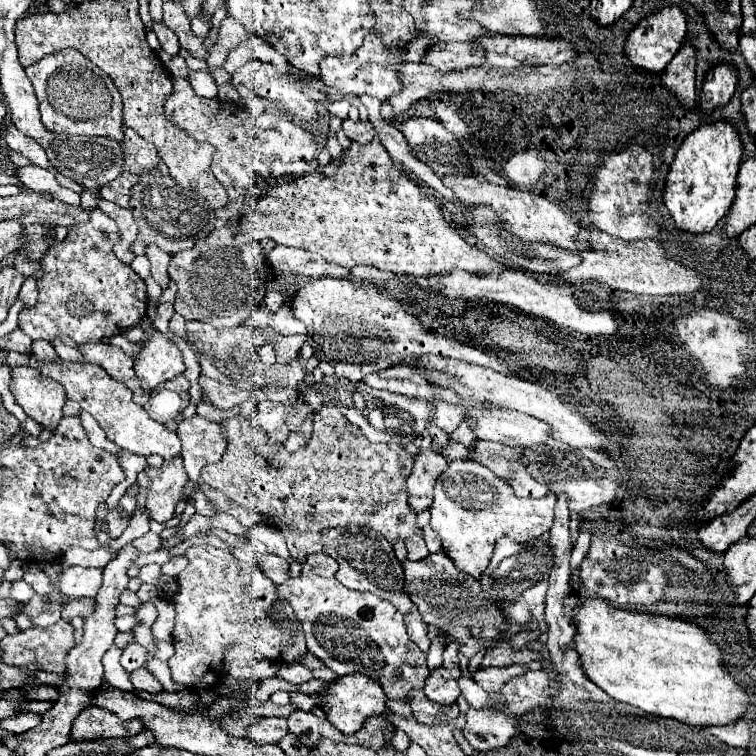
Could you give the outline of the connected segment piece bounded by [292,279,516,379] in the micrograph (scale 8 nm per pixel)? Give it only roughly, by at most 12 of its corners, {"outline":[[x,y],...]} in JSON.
{"outline":[[320,279],[294,297],[314,357],[364,379],[440,355],[516,375],[428,331],[388,291]]}

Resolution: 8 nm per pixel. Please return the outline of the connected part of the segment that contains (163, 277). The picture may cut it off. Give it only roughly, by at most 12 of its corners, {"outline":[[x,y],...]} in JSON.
{"outline":[[146,247],[152,279],[168,289],[170,253]]}

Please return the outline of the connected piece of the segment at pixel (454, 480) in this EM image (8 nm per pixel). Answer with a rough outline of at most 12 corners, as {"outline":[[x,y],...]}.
{"outline":[[452,461],[436,487],[472,489],[488,539],[542,537],[554,493],[520,499],[476,461]]}

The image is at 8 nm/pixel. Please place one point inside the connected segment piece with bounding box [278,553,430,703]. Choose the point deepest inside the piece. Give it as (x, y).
(352, 632)

